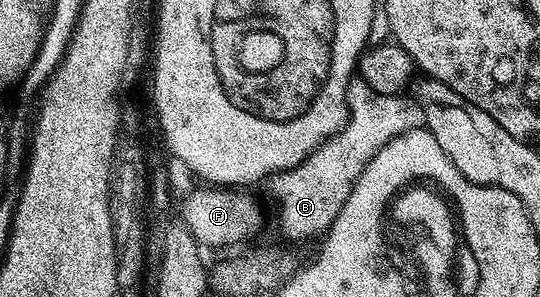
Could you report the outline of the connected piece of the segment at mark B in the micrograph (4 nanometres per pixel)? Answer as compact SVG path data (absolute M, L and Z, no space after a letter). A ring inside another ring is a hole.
M358 75L348 84L348 122L326 143L322 143L298 167L267 178L268 193L276 200L276 217L280 220L280 233L292 241L323 235L334 223L342 203L350 199L358 175L366 171L366 163L398 135L408 129L424 128L422 107L412 95L378 95Z

